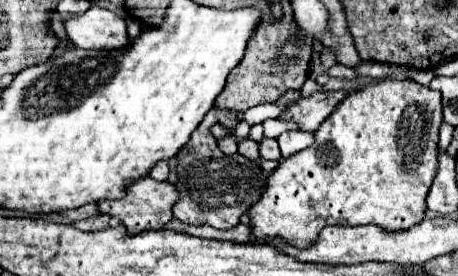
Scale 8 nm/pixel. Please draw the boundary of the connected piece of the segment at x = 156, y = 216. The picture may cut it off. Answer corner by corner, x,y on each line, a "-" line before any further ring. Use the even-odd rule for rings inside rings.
142,176
136,182
128,184
124,190
124,196
118,200
100,200
98,210
116,216
126,228
128,234
138,234
144,230
160,230
168,220
172,220
172,206
176,204
176,186
170,182
158,182
150,176

